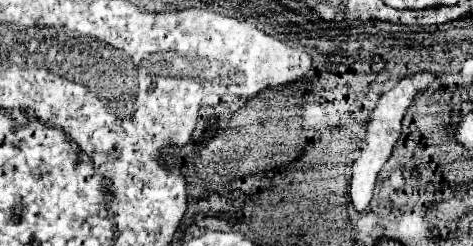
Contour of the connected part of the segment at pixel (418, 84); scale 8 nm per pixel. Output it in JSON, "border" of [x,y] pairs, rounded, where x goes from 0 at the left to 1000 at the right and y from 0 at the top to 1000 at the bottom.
{"border":[[[886,301],[886,309],[877,309],[877,325],[873,325],[873,309],[856,309],[848,333],[839,333],[818,374],[810,374],[801,390],[793,439],[784,447],[784,480],[780,480],[780,504],[776,504],[776,528],[772,528],[772,553],[767,553],[763,634],[751,650],[742,740],[738,732],[738,748],[734,748],[734,821],[742,813],[753,858],[765,862],[780,833],[789,797],[797,715],[805,683],[810,683],[810,667],[822,650],[827,610],[831,610],[835,577],[848,553],[848,488],[856,472],[856,447],[869,423],[873,390],[890,358],[903,358],[903,301]]]}

